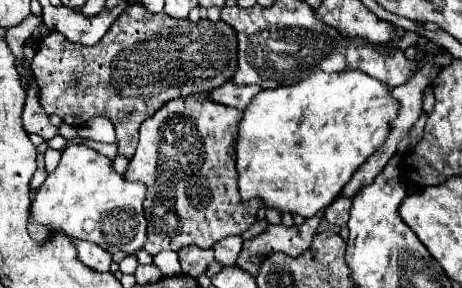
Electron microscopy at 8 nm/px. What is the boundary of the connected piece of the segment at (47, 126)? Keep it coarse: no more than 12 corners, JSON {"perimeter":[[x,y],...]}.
{"perimeter":[[38,84],[26,88],[24,130],[44,140],[58,134],[38,102]]}

